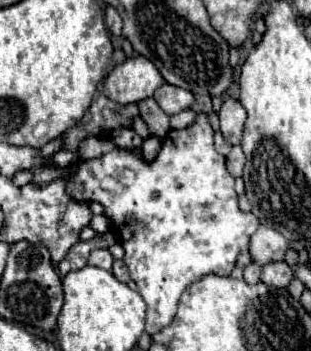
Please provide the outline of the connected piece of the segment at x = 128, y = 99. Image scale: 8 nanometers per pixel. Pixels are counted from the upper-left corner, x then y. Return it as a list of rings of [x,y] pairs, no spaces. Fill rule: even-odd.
[[[132,56],[128,58],[124,64],[118,64],[106,78],[104,84],[104,94],[118,102],[118,104],[134,104],[134,102],[142,102],[146,98],[150,98],[154,94],[156,88],[160,88],[166,80],[162,78],[162,74],[158,72],[158,68],[144,56]]]

